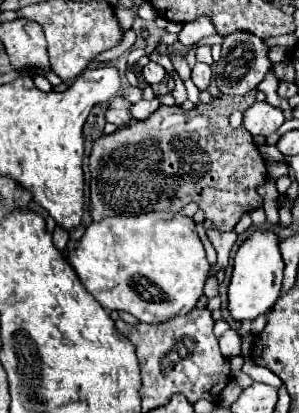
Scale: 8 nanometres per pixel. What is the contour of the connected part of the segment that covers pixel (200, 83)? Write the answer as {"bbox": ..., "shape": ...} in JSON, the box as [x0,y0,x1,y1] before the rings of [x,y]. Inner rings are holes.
{"bbox":[191,62,211,90],"shape":[[[197,62],[193,68],[193,74],[191,74],[191,80],[195,82],[195,86],[199,90],[207,90],[211,84],[211,66]]]}

